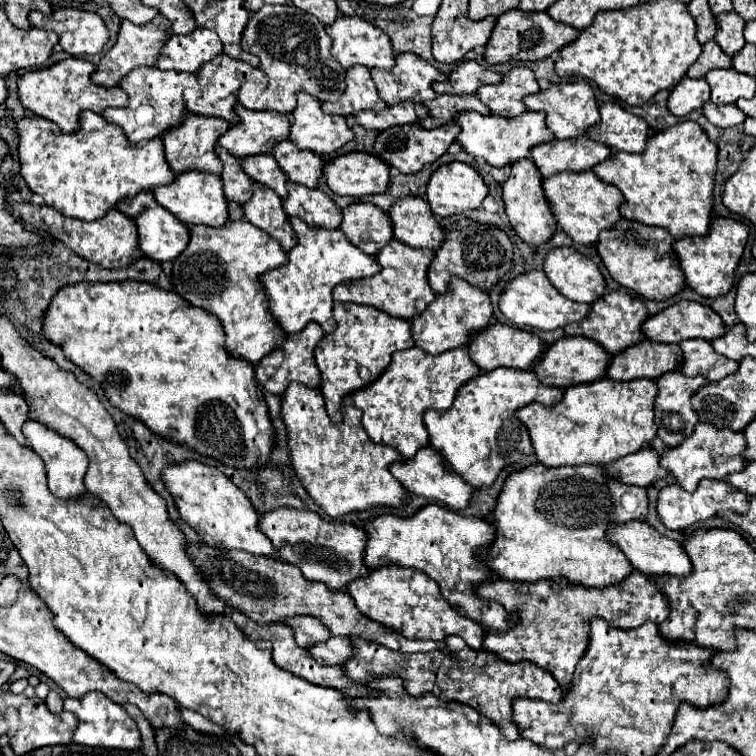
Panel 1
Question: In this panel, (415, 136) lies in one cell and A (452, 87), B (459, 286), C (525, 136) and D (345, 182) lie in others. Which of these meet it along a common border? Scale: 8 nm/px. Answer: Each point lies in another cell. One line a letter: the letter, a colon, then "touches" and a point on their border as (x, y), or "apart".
A: apart
B: apart
C: touches (458, 127)
D: touches (384, 161)

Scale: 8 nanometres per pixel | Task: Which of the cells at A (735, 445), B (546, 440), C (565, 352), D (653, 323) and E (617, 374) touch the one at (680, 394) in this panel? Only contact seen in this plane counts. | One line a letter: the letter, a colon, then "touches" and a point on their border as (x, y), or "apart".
A: touches (684, 438)
B: touches (652, 407)
C: apart
D: apart
E: touches (665, 372)

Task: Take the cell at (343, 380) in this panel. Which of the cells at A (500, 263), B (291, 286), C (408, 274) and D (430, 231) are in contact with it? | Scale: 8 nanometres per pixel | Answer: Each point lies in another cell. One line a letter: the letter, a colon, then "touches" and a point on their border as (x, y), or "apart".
A: apart
B: touches (333, 318)
C: touches (372, 306)
D: apart

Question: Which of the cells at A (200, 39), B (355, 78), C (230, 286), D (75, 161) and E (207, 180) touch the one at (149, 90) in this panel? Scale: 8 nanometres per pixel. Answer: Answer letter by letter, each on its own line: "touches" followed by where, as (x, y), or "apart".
A: touches (174, 70)
B: apart
C: apart
D: touches (125, 133)
E: apart

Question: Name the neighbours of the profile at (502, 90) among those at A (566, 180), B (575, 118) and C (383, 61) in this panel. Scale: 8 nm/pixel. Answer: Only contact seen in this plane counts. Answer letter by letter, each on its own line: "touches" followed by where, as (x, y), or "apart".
A: apart
B: touches (525, 95)
C: apart

